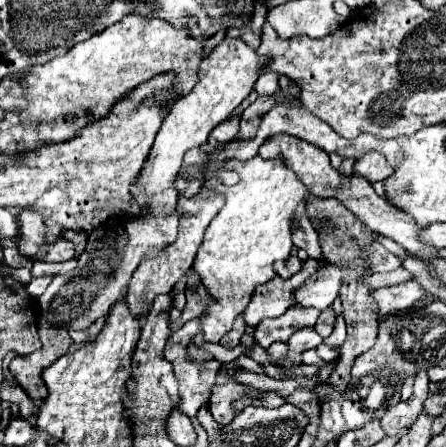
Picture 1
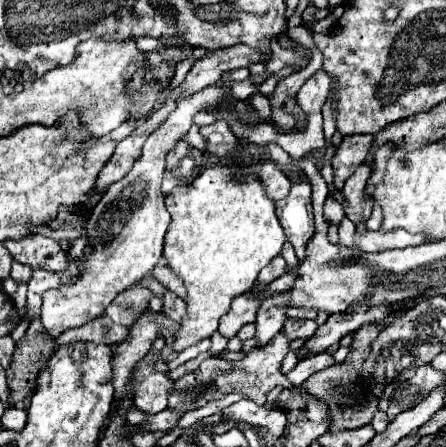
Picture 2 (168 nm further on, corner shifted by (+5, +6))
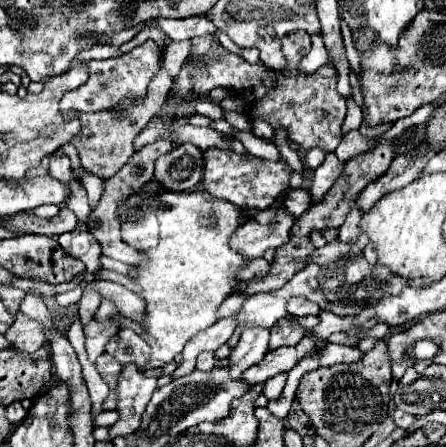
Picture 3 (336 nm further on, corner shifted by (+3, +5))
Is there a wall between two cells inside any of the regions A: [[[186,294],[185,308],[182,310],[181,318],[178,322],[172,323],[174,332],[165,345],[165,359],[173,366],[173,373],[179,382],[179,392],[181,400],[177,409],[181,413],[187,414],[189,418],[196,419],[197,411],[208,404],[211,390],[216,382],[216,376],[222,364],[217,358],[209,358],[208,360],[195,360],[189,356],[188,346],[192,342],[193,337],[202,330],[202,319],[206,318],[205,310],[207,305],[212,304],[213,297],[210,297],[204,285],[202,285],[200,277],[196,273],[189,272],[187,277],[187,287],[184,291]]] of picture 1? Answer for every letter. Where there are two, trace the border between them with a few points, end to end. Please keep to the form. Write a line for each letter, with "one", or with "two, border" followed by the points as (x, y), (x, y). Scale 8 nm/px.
A: two, border (204, 314), (199, 314), (174, 329)

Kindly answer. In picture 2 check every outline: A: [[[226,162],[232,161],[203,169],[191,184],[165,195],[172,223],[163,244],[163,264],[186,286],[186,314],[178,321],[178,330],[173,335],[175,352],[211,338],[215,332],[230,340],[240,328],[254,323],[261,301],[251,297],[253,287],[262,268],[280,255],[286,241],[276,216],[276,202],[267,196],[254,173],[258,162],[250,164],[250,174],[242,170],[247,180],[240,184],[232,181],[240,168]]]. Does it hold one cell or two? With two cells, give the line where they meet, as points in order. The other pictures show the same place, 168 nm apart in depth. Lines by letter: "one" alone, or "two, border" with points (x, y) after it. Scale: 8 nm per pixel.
A: two, border (251, 290), (249, 289), (237, 295), (230, 302), (228, 310), (219, 320), (217, 331)

